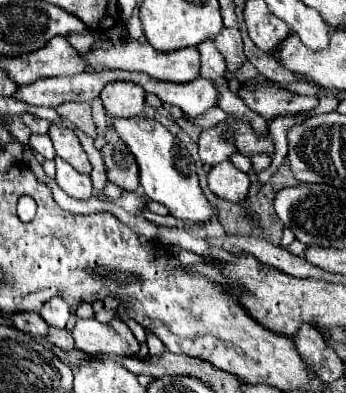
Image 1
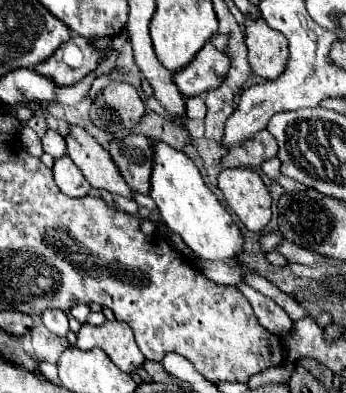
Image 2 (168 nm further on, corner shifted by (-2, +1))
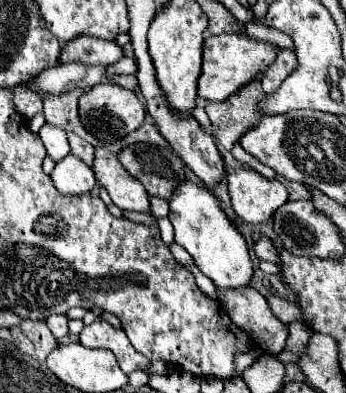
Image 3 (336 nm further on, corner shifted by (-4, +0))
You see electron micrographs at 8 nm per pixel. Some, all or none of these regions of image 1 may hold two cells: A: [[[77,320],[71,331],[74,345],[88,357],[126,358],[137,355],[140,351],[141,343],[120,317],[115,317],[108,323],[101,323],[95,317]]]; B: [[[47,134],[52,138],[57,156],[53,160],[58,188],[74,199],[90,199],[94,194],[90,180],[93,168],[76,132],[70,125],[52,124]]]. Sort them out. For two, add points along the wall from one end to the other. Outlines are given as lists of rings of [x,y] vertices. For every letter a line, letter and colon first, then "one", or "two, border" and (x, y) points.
A: one
B: two, border (57, 156), (69, 162), (80, 172), (89, 174)

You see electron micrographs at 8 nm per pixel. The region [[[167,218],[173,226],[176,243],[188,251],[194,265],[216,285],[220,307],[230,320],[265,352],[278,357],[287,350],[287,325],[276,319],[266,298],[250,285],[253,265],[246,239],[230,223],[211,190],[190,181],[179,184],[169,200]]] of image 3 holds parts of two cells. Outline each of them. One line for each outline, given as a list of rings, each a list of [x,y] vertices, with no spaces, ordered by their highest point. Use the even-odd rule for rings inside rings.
[[[190,181],[179,184],[169,200],[167,218],[173,226],[176,243],[188,251],[194,265],[212,280],[217,289],[238,289],[251,284],[253,265],[246,239],[230,223],[211,190]]]
[[[251,285],[240,287],[238,289],[217,289],[219,295],[220,307],[226,311],[230,320],[244,331],[253,342],[263,348],[265,352],[274,356],[279,356],[282,351],[287,350],[287,339],[289,332],[287,325],[281,323],[270,311],[266,298],[260,295]]]

